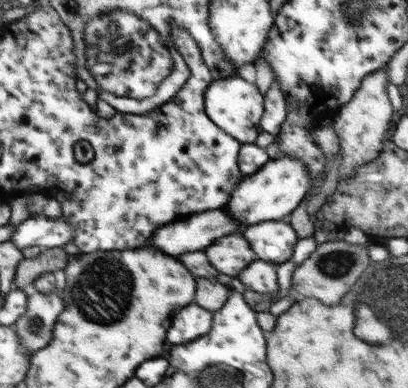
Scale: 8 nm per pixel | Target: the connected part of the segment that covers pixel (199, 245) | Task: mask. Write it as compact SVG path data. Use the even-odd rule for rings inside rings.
M223 208L201 212L195 217L190 216L157 229L151 247L161 253L169 253L171 257L191 251L203 251L215 239L239 231L233 221L237 219L231 219Z

